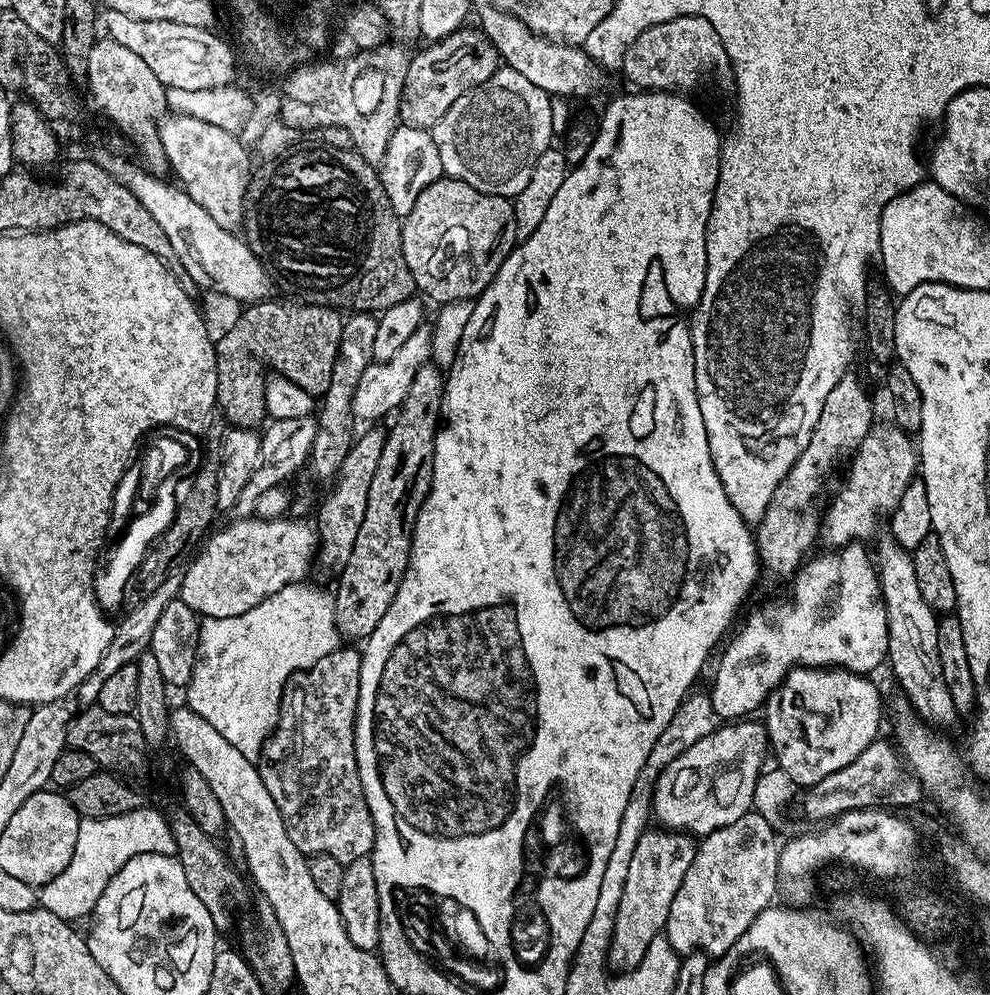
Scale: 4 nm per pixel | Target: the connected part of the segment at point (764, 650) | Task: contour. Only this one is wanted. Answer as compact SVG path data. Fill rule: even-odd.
M853 542L805 559L790 580L792 600L785 604L768 604L750 613L740 633L723 645L724 653L722 648L720 665L716 668L710 689L713 709L721 721L736 722L751 717L755 713L752 711L759 704L761 707L793 670L843 670L848 674L872 674L880 663L885 663L888 655L887 610L880 592L877 565L864 548L867 547L863 543Z

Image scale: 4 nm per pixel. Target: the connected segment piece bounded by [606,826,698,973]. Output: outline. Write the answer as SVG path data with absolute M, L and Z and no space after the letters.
M660 826L649 827L638 838L638 846L634 846L634 854L630 858L630 870L626 870L622 898L618 898L612 940L608 943L606 964L609 969L621 973L637 968L646 950L650 950L650 942L654 942L654 938L664 932L664 924L670 914L670 902L674 902L674 894L678 894L678 886L682 886L686 870L690 870L690 862L694 862L697 847L697 841L689 833L683 830L665 830Z

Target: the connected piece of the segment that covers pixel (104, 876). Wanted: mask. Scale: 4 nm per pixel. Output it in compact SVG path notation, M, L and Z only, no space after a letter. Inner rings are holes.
M143 806L129 813L118 814L117 817L81 819L78 842L74 842L74 854L70 854L66 870L62 870L58 878L50 878L50 882L39 889L39 907L69 922L77 922L83 916L84 919L91 917L92 911L98 906L98 898L102 898L102 890L106 890L110 878L114 878L114 874L118 874L118 870L126 866L130 858L138 854L176 856L176 840L172 837L165 813L147 810Z

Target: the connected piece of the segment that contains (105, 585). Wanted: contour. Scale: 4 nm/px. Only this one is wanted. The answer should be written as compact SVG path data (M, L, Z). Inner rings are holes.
M171 475L165 477L160 483L151 502L147 505L148 512L136 517L127 528L120 542L110 554L107 570L97 569L93 584L95 586L95 598L99 602L101 611L111 612L116 609L124 600L125 594L132 581L132 576L137 567L141 564L149 546L172 524L173 516L176 513L174 506L174 490L177 479Z

